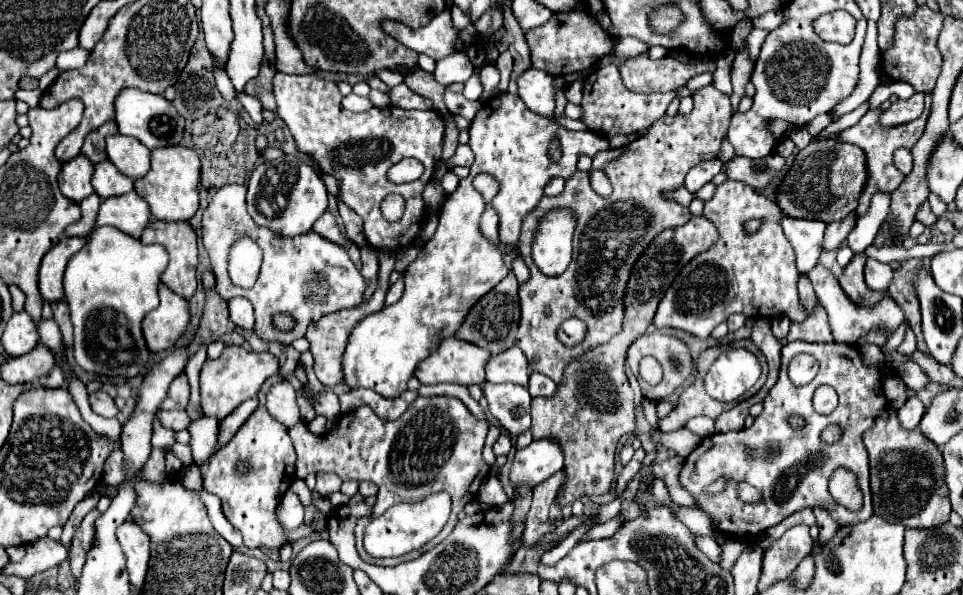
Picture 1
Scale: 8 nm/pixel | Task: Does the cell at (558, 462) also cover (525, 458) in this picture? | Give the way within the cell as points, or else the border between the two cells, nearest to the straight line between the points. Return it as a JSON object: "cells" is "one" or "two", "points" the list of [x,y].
{"cells":"one","points":[[542,458]]}

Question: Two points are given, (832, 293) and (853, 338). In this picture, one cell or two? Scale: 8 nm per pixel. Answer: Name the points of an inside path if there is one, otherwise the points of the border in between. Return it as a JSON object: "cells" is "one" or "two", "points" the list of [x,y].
{"cells":"one","points":[[841,317]]}

